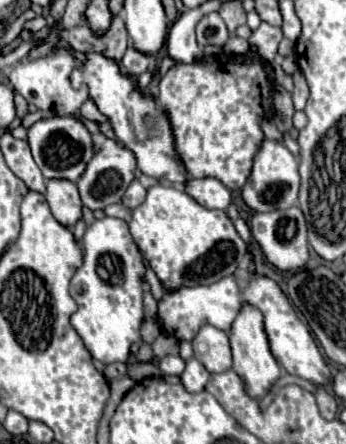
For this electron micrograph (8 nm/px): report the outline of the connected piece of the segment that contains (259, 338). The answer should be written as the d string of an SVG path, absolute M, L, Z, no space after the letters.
M245 302L241 306L235 322L231 324L229 340L231 340L231 350L233 350L233 370L241 376L245 390L253 398L263 398L281 372L279 362L275 362L275 356L271 354L267 332L263 330L263 314L259 314L259 310L255 310L255 306L247 306L247 302Z

